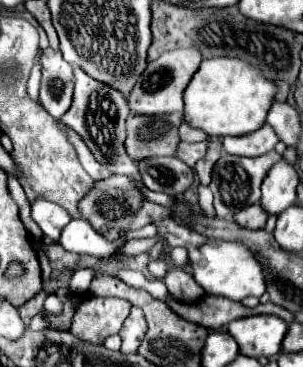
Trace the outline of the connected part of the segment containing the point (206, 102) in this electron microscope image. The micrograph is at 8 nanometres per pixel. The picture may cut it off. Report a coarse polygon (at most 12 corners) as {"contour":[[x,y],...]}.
{"contour":[[239,58],[203,60],[185,122],[211,138],[265,124],[277,86]]}

